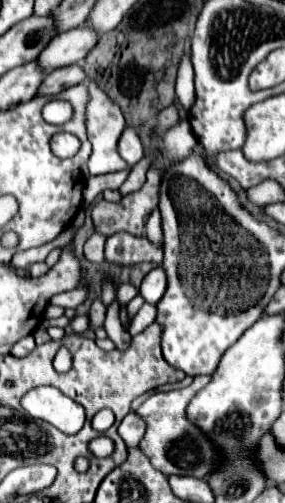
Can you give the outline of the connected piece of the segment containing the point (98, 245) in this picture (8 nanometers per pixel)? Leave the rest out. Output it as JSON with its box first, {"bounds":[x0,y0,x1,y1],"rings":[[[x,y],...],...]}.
{"bounds":[84,234,107,263],"rings":[[[93,234],[84,245],[84,255],[87,260],[94,263],[104,263],[104,249],[107,237],[101,234]]]}

